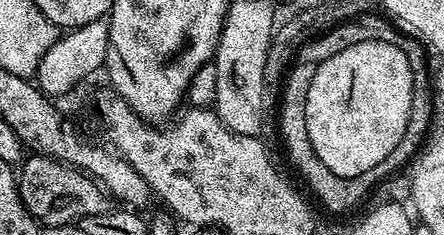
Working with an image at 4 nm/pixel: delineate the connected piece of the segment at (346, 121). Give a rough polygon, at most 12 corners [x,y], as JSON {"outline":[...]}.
{"outline":[[358,41],[315,66],[319,160],[358,177],[406,133],[412,70]]}

